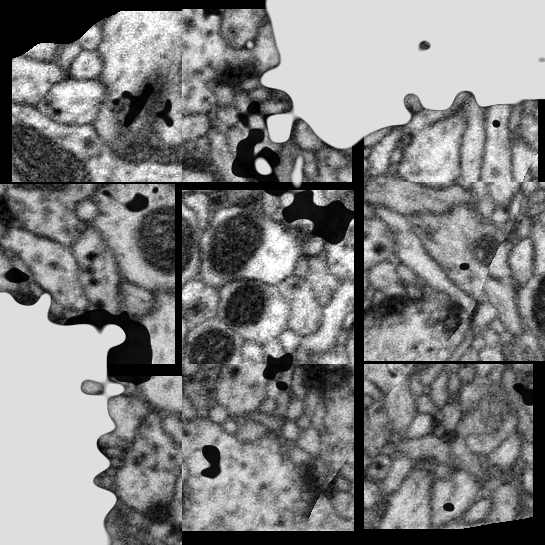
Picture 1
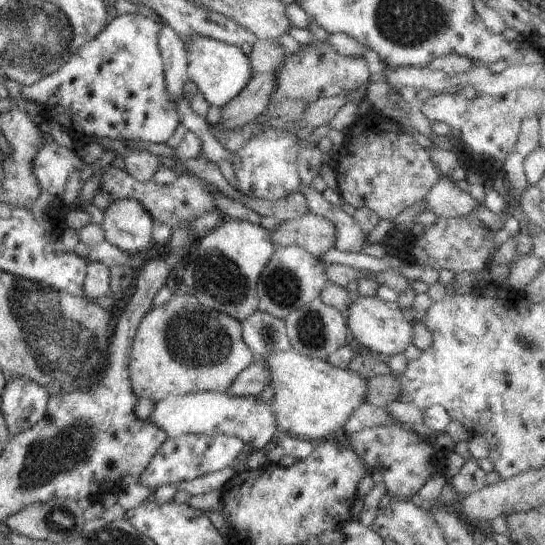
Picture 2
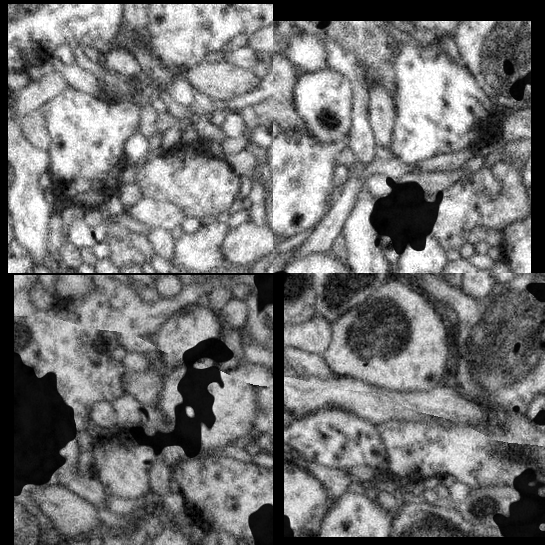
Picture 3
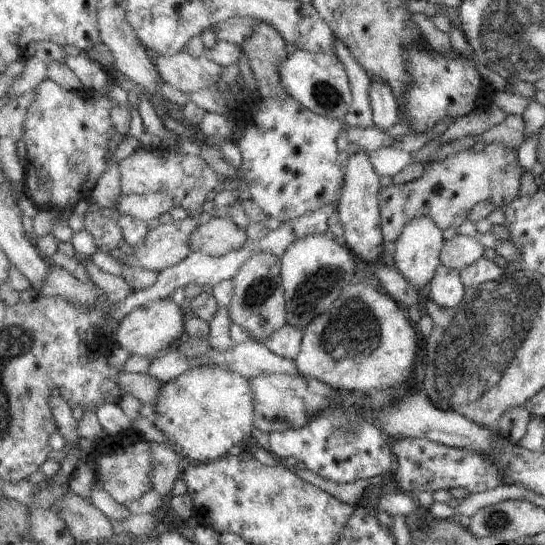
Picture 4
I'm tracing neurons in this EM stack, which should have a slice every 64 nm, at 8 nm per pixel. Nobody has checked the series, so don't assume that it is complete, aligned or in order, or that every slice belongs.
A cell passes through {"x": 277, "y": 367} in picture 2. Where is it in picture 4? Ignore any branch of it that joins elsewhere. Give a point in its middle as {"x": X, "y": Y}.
{"x": 207, "y": 413}

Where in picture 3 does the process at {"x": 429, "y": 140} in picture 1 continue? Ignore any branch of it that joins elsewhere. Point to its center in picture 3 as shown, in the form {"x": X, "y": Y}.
{"x": 324, "y": 99}

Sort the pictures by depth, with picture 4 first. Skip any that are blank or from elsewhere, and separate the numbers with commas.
4, 3, 2, 1

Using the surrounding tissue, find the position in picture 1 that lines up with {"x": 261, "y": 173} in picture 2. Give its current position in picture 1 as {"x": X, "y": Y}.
{"x": 344, "y": 248}

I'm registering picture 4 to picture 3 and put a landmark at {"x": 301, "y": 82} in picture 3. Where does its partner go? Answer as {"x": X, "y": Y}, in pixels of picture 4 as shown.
{"x": 296, "y": 57}

